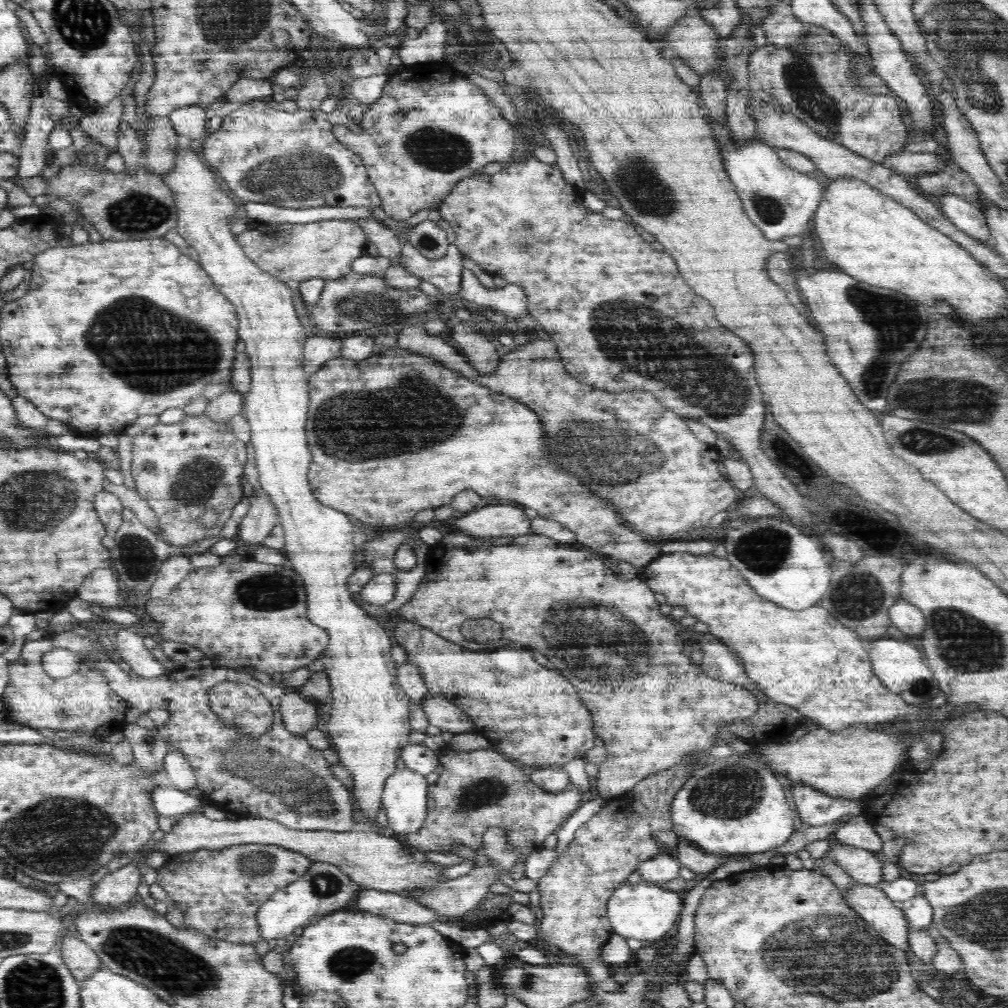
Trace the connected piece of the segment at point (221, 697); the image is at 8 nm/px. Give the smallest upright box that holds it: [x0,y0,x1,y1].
[209,682,274,736]

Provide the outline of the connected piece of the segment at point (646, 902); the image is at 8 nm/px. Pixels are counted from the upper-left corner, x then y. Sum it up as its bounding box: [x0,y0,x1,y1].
[607,884,684,945]

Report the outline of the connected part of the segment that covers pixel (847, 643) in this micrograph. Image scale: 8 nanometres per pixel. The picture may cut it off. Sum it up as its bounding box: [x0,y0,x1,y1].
[640,552,914,732]

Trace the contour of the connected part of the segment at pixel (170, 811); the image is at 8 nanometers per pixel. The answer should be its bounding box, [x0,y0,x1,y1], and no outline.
[152,786,201,817]

